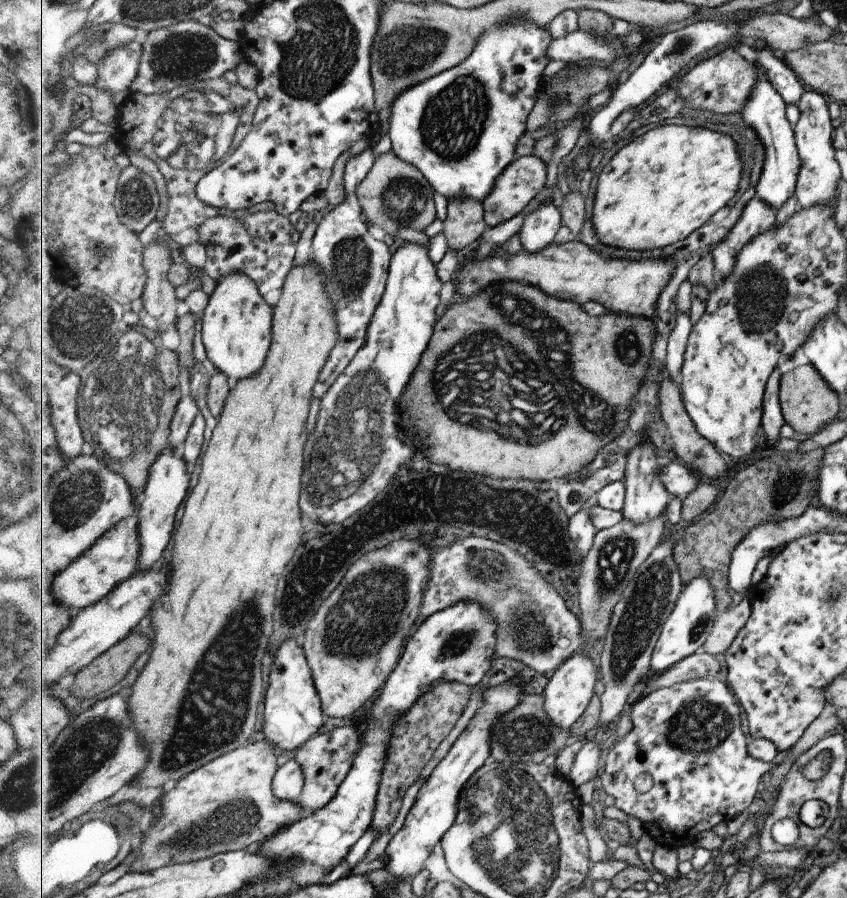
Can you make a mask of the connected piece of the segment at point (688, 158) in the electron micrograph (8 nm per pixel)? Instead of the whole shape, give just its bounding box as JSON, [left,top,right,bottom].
[592,124,743,251]

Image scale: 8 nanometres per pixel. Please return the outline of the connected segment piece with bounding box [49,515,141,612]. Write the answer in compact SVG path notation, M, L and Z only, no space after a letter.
M134 515L111 528L94 547L51 580L51 594L61 606L67 606L76 612L91 607L135 575L135 570L139 568L139 558L139 516Z

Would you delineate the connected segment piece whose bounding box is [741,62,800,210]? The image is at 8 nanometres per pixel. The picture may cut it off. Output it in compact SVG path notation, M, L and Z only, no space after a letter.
M755 62L759 69L758 86L754 88L750 102L741 116L748 126L756 132L764 149L764 164L756 188L756 196L766 200L773 208L779 210L796 192L799 176L799 149L796 134L791 122L787 120L787 103L771 84L768 74Z

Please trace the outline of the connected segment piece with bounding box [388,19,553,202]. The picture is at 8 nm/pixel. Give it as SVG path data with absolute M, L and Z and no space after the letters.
M511 19L483 35L471 56L461 64L403 91L390 110L388 134L394 153L421 170L436 192L448 201L459 197L486 201L507 165L518 157L519 139L528 130L528 118L544 84L543 72L550 61L547 51L552 40L548 29L524 19Z

